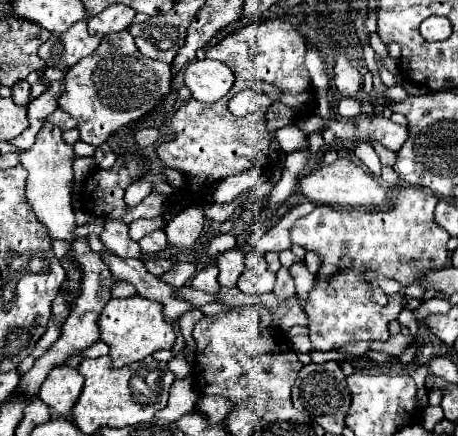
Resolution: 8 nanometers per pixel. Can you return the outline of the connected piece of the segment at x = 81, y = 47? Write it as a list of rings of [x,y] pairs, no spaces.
[[[75,22],[67,32],[53,34],[43,46],[39,46],[39,58],[47,68],[71,68],[81,58],[93,54],[103,38],[87,34],[87,22]]]

